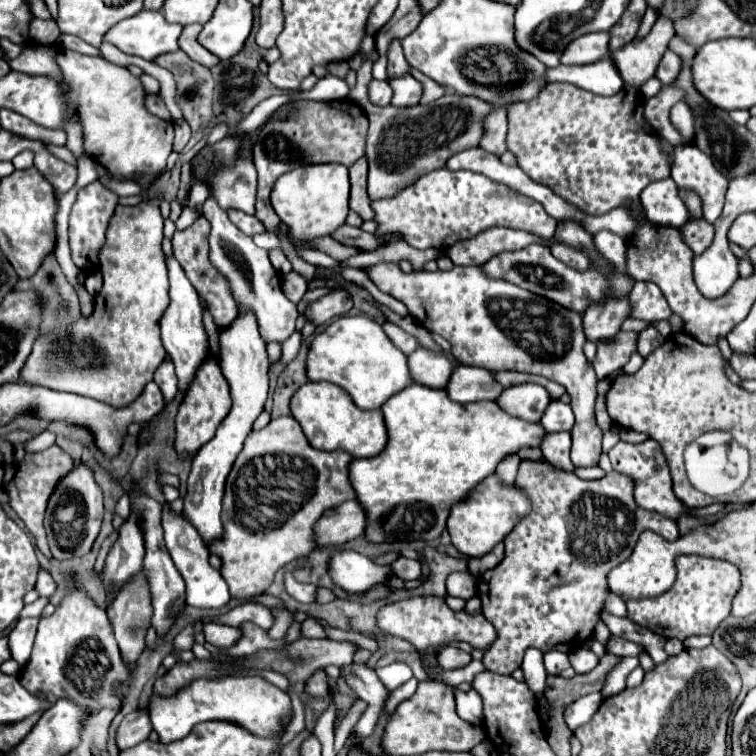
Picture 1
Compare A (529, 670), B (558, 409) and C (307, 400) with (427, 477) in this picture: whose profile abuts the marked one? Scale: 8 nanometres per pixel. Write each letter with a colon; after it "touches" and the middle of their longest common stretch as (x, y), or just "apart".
A: apart
B: touches (542, 427)
C: touches (385, 443)

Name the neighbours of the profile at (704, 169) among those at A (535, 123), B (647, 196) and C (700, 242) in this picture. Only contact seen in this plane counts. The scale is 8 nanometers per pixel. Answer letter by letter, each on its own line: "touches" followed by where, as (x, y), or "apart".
A: touches (670, 165)
B: touches (675, 182)
C: touches (707, 220)

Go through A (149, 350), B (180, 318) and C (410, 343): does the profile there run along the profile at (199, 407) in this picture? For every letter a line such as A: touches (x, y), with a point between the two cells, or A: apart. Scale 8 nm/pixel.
A: apart
B: touches (195, 371)
C: apart

